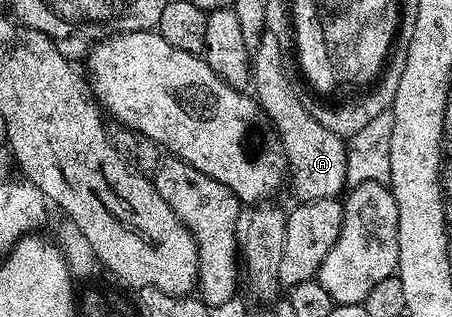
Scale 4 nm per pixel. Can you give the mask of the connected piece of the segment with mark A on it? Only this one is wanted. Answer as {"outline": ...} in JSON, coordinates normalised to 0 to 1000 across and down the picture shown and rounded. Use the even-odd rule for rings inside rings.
{"outline":[[[584,101],[577,132],[555,164],[555,265],[560,300],[573,319],[606,426],[635,495],[639,593],[653,603],[653,631],[743,628],[770,590],[765,505],[770,457],[761,432],[719,410],[701,372],[684,360],[662,319],[664,293],[644,268],[635,227],[626,218],[628,155],[617,148],[613,120],[600,101]],[[759,593],[759,596],[757,596]],[[750,603],[754,603],[750,609]]]}

